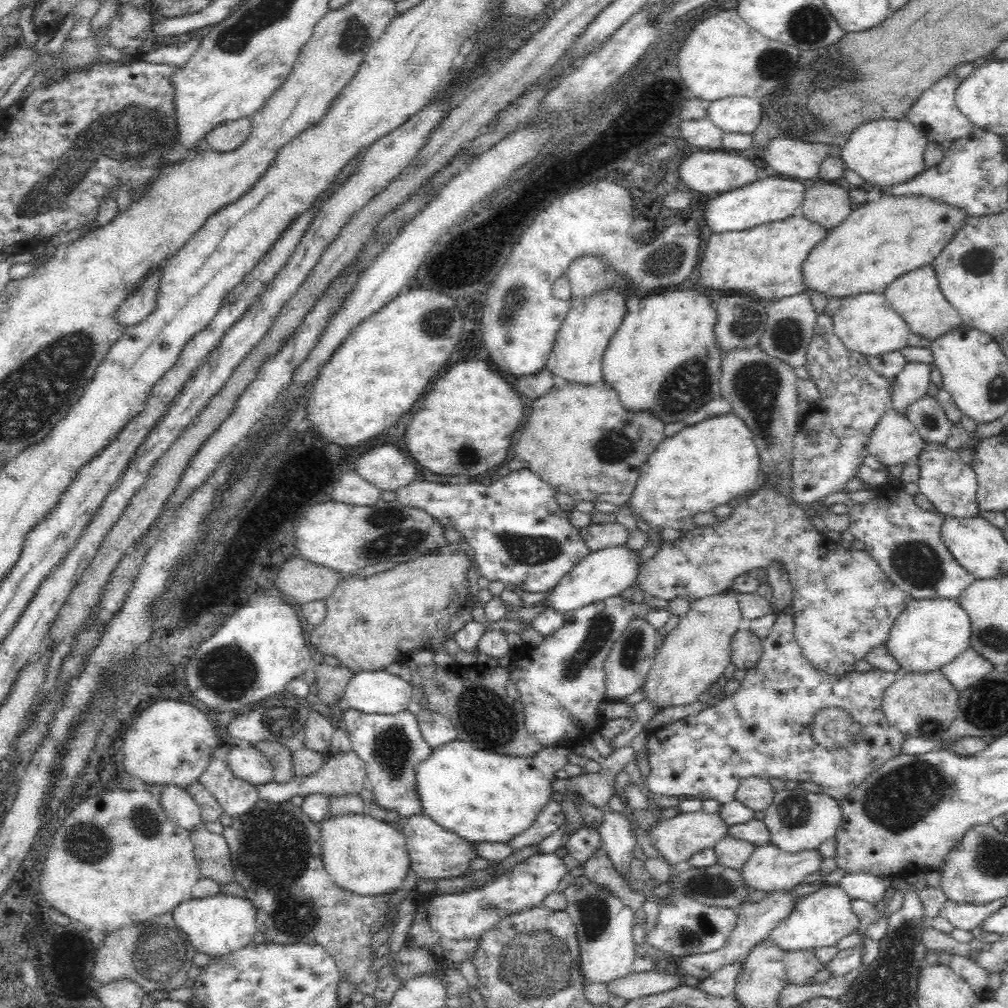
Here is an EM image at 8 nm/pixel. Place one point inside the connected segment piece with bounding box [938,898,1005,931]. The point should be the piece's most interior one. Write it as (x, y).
(963, 916)

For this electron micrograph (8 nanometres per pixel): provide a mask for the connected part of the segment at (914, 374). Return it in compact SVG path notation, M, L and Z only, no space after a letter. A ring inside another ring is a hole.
M907 362L896 375L890 386L892 408L896 413L906 416L906 406L920 400L930 386L930 364Z

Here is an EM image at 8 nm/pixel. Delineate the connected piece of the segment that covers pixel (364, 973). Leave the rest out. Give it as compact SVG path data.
M258 799L252 810L246 812L246 814L232 817L231 826L224 827L223 835L226 839L229 851L231 854L231 864L234 865L235 880L244 887L247 892L247 898L256 907L256 922L258 932L262 932L266 941L272 941L278 944L298 944L298 942L310 942L323 946L326 952L335 960L337 967L339 968L341 978L348 980L352 984L356 984L356 990L362 992L364 995L372 995L376 990L378 984L377 972L370 972L370 967L377 965L378 958L381 956L372 950L372 944L370 940L370 926L376 922L376 917L386 912L388 904L392 900L394 894L381 894L381 895L359 895L341 886L338 886L327 873L325 866L321 859L321 844L320 844L320 829L319 825L313 820L310 820L301 806L294 805L291 801L284 801L281 803L270 802L264 799Z

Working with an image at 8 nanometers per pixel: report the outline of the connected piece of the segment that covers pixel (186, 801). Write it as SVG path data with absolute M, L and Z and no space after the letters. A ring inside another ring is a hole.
M162 784L160 805L168 818L178 826L188 830L196 830L204 825L200 807L185 787L176 784Z

